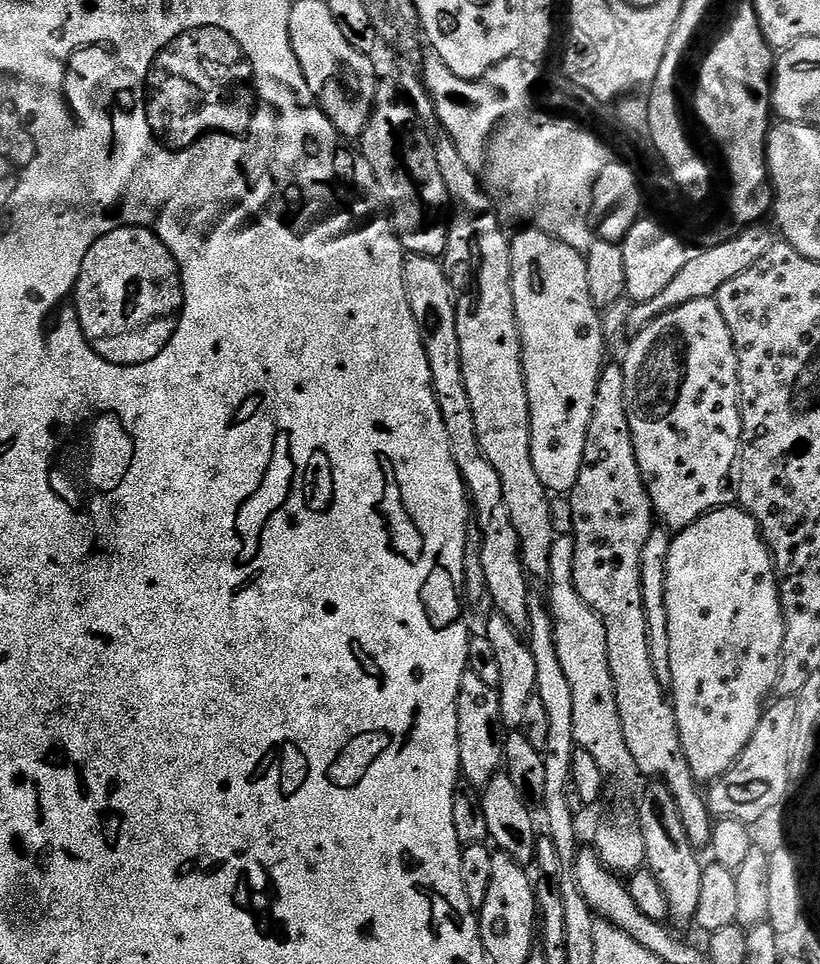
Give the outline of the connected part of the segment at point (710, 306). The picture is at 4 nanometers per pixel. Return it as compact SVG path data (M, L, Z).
M715 299L694 300L686 302L677 308L655 316L645 328L635 333L632 345L628 348L628 357L622 360L622 367L626 374L626 414L630 418L630 434L634 438L634 454L638 458L640 472L644 475L648 485L648 493L652 499L652 506L657 517L660 516L669 529L679 530L687 528L692 521L697 520L705 512L714 508L723 508L729 503L728 479L733 479L734 469L738 464L740 454L740 439L742 430L742 414L740 413L740 379L738 378L738 358L736 357L736 343L732 341L732 332L726 326L726 318L722 318L722 310Z

